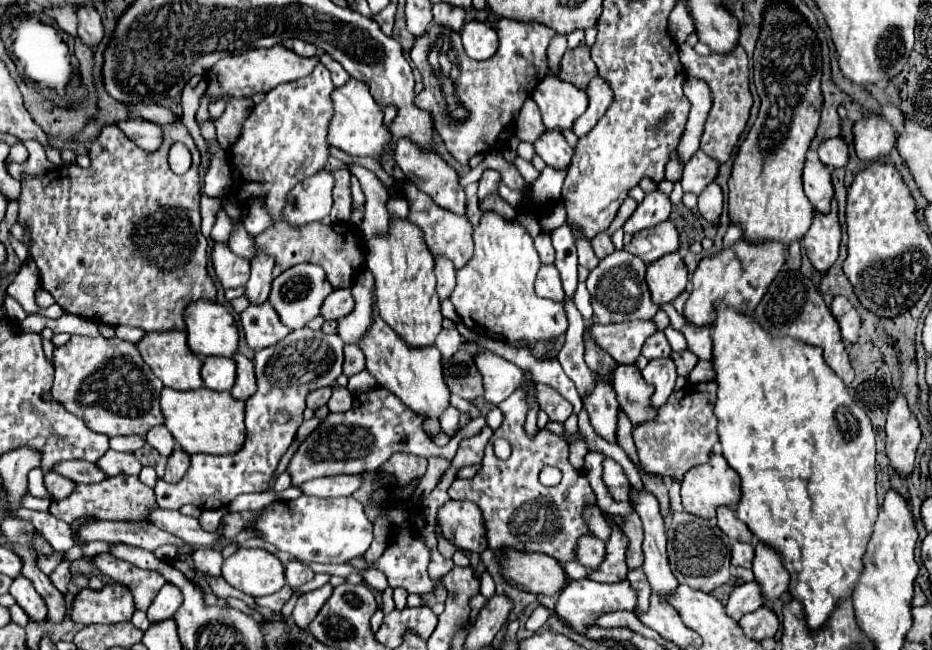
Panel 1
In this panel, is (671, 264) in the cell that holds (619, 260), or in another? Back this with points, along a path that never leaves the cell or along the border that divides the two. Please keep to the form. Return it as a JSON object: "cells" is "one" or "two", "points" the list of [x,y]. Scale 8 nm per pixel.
{"cells":"two","points":[[646,275],[647,264]]}

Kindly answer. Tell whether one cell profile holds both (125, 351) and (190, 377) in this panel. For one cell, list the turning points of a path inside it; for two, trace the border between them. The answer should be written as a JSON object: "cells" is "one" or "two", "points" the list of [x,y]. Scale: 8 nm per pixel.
{"cells":"two","points":[[137,344],[142,359],[147,363],[147,366],[150,366],[154,375],[164,384],[164,388]]}

